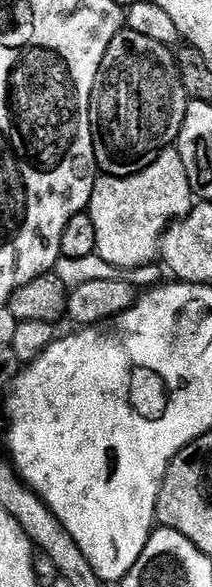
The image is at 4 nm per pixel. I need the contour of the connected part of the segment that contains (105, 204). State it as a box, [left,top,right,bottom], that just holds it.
[88,149,192,269]

